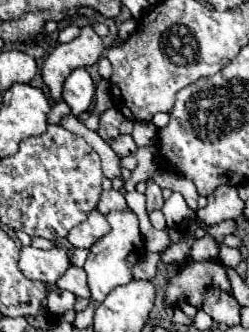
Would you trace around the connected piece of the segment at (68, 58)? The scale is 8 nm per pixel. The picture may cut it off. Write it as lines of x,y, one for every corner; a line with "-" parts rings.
88,26
80,28
80,36
76,36
72,42
58,44
56,48
52,48
42,66
42,78
56,102
60,100
66,76
80,66
96,64
102,56
102,50
102,38

